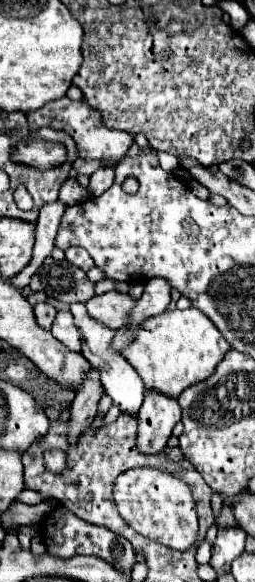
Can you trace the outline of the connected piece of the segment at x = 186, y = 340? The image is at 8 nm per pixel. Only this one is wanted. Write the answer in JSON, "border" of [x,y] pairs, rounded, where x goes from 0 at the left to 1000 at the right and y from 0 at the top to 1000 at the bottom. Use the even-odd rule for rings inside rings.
{"border":[[[741,527],[725,534],[647,534],[553,555],[545,569],[529,569],[529,589],[498,596],[482,613],[529,631],[576,668],[694,682],[718,668],[820,651],[898,600],[906,593],[875,582],[835,552],[796,534]]]}

